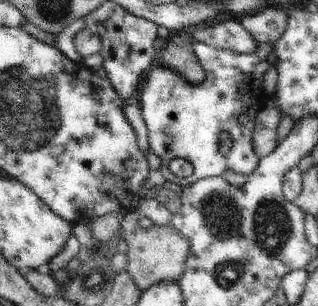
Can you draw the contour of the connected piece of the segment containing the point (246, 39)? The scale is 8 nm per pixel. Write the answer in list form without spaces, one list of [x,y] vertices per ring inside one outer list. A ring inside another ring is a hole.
[[[236,18],[220,20],[215,24],[198,28],[194,30],[192,36],[195,41],[204,41],[219,49],[228,49],[237,53],[251,53],[256,46],[251,33]]]

